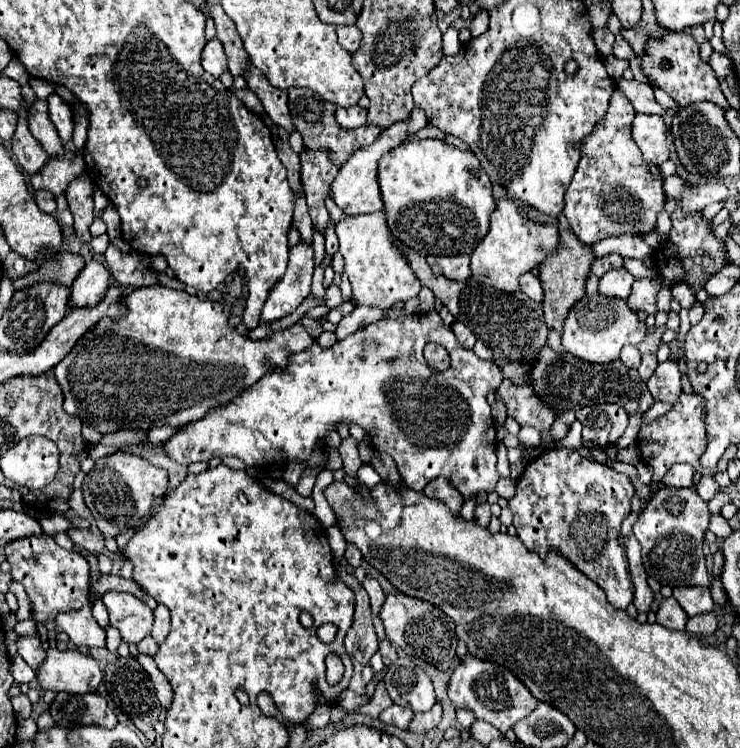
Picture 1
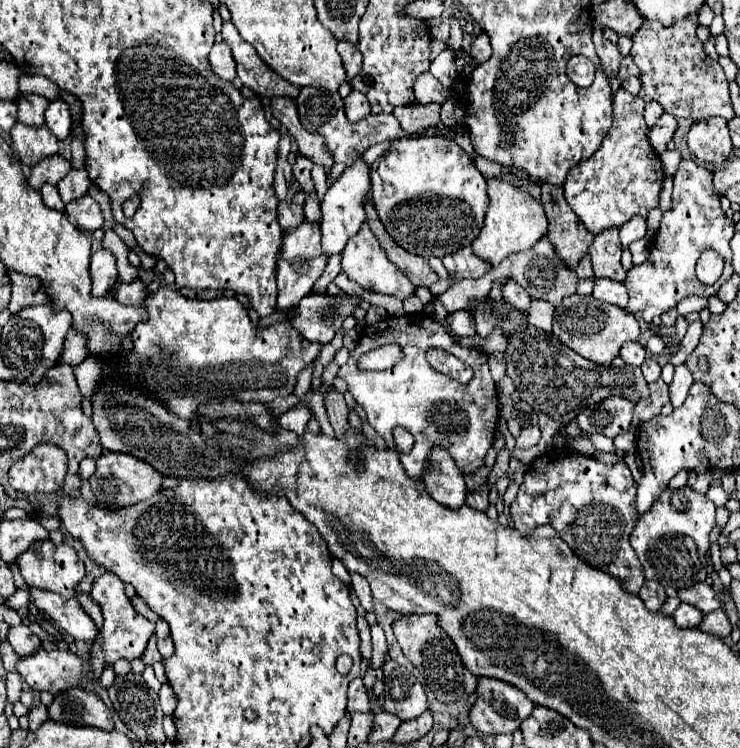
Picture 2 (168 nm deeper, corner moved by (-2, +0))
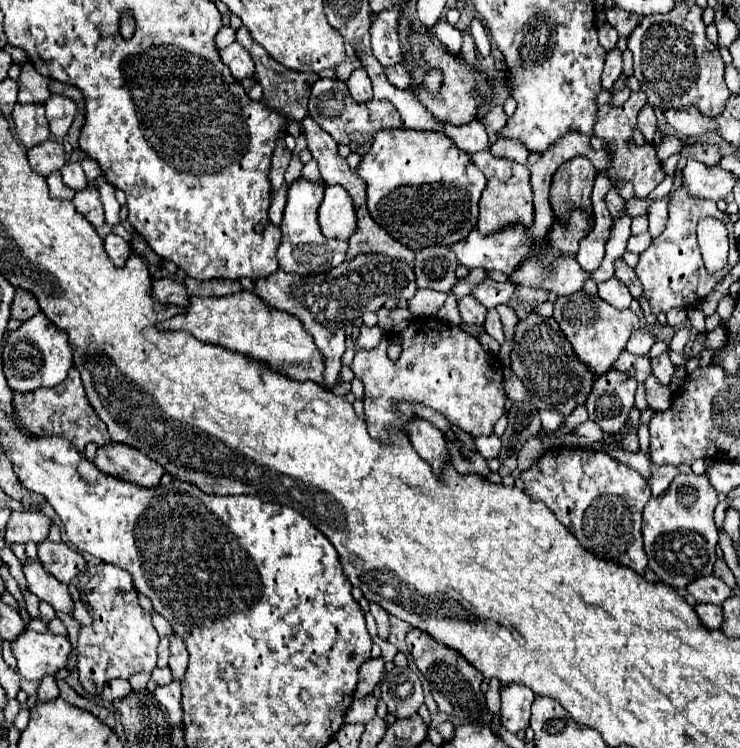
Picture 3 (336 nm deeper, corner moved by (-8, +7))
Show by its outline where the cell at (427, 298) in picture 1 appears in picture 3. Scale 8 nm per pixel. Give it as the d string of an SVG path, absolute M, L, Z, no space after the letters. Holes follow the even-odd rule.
M432 246L432 248L422 248L416 252L414 260L414 274L416 274L416 284L418 288L432 288L436 292L450 292L452 284L456 282L456 270L458 260L456 254L448 246Z

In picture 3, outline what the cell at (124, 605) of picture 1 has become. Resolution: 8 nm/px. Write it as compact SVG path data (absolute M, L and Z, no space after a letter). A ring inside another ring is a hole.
M102 564L82 586L82 600L86 602L92 626L82 626L78 636L78 674L80 684L90 694L102 694L106 682L114 678L128 680L136 672L152 672L156 668L156 648L160 636L152 626L152 618L138 604L138 592L130 574L112 564Z

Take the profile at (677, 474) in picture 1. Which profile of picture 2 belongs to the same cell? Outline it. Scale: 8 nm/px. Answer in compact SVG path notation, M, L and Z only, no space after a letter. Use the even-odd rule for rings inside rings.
M688 471L688 487L698 491L698 493L706 493L710 485L710 473L696 473L696 471Z

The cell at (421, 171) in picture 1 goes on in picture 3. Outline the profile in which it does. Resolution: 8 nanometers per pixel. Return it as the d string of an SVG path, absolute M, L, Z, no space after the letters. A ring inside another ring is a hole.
M382 130L374 136L374 144L366 156L362 156L356 174L366 182L366 206L374 222L384 228L394 240L410 250L422 250L426 246L444 244L452 246L454 242L466 238L476 226L478 218L478 200L486 180L470 156L460 150L444 132L426 132L426 130Z

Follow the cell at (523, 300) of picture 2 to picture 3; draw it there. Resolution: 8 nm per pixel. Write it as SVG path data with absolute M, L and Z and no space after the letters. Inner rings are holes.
M486 278L478 286L474 286L472 294L486 308L496 308L500 304L506 304L506 300L510 300L510 296L514 296L514 290L516 290L516 286L510 284L510 282L508 284L498 284L498 282Z

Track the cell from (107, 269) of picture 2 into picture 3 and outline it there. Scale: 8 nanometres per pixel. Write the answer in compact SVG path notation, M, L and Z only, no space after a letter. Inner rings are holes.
M108 234L104 238L104 246L106 246L106 254L114 262L114 266L122 266L128 260L128 256L132 254L130 244L116 234Z

